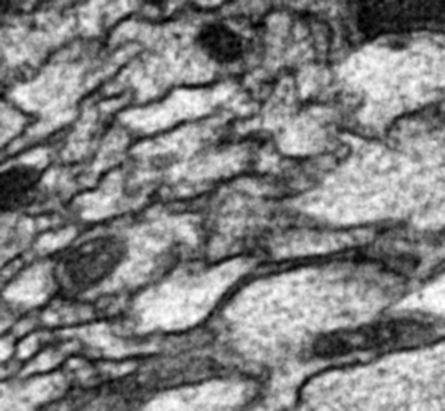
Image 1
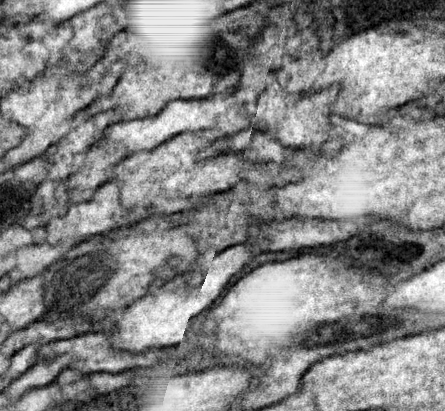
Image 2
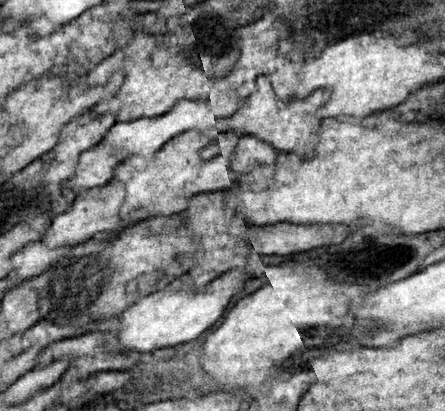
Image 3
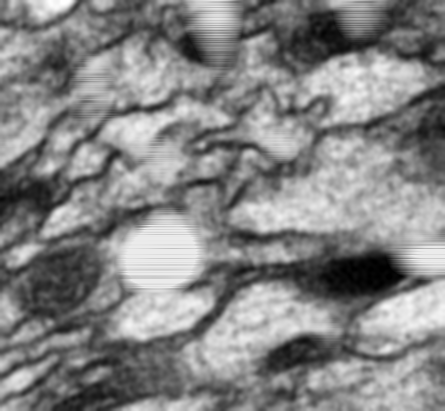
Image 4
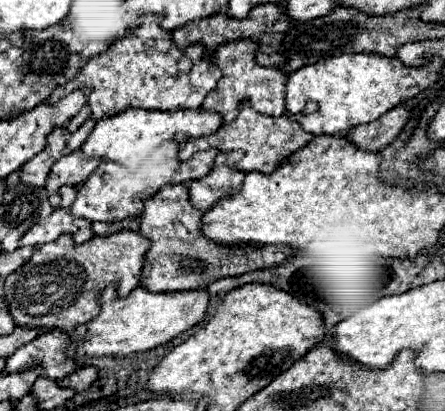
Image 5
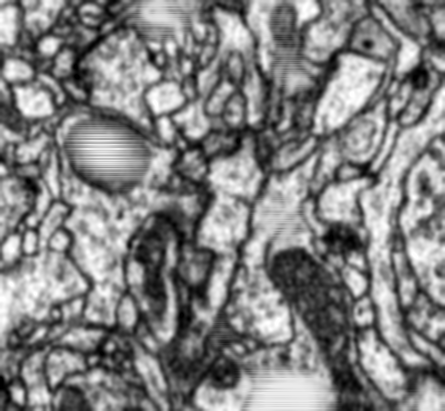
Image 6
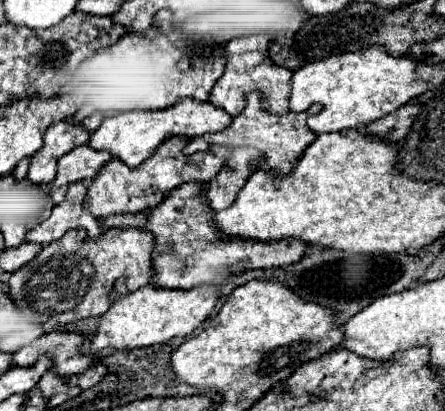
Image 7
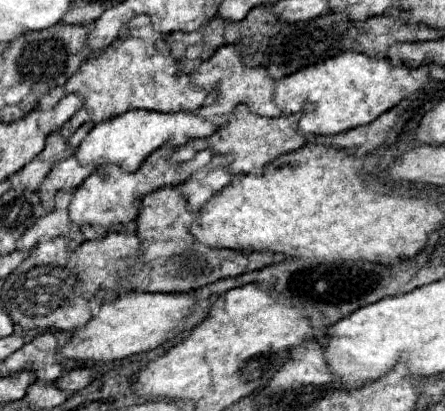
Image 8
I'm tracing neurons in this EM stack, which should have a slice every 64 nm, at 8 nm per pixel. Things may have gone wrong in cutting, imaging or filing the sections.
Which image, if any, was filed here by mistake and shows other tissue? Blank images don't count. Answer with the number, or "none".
6

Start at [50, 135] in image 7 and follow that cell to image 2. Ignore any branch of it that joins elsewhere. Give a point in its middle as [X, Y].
[86, 129]

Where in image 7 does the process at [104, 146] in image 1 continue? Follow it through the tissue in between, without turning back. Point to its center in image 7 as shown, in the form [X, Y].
[82, 165]

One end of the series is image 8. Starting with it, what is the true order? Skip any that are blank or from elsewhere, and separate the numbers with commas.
8, 5, 7, 4, 3, 2, 1

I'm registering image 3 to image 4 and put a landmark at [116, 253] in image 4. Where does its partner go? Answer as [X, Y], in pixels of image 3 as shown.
[120, 263]

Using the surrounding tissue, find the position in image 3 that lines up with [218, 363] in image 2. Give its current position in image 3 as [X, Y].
[219, 385]

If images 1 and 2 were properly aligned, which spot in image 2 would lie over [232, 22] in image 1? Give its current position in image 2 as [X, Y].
[229, 34]

